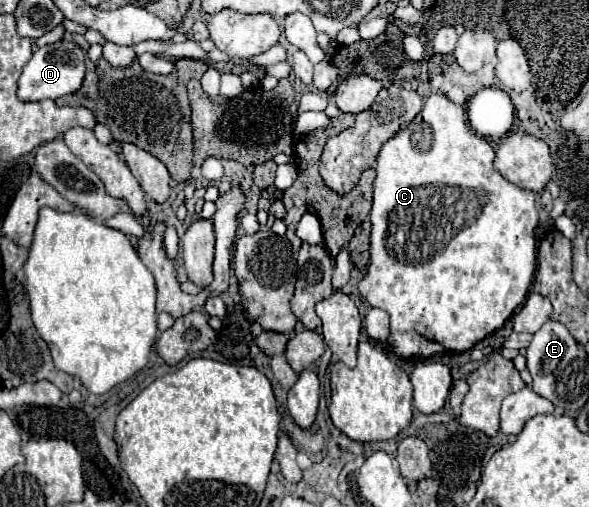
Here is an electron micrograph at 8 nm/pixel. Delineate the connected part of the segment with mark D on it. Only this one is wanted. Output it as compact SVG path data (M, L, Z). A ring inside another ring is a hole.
M59 40L33 52L33 58L25 64L19 78L19 98L27 102L39 102L45 98L59 98L77 92L85 80L85 52L73 40Z

